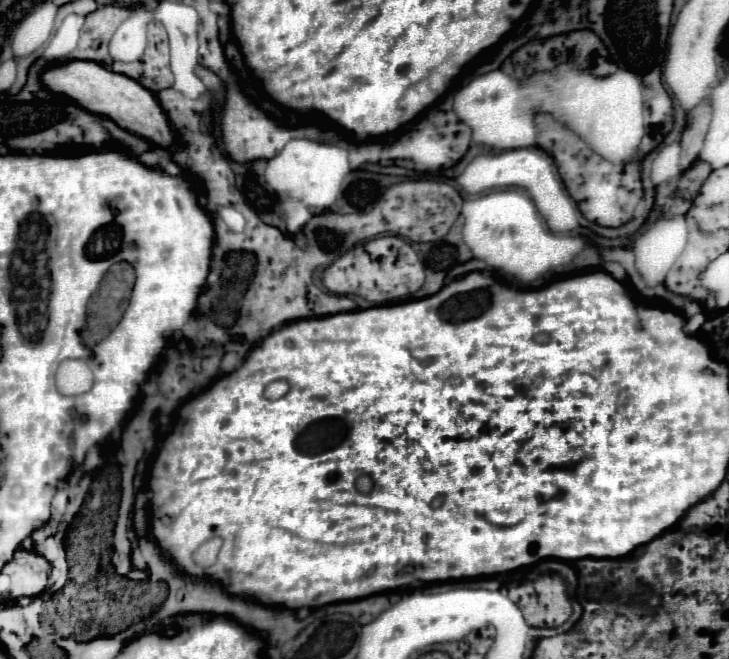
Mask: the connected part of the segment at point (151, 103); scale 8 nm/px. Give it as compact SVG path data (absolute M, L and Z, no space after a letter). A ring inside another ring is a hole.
M76 60L76 62L66 62L60 66L48 68L42 74L42 82L48 86L48 90L52 90L56 94L66 94L68 98L80 102L86 110L112 118L120 128L124 128L132 134L138 134L138 136L154 142L160 148L172 148L176 144L174 130L172 130L170 120L168 120L166 112L162 110L160 102L156 102L152 92L146 90L140 82L136 82L124 74L116 74L110 68L104 68L96 62Z

